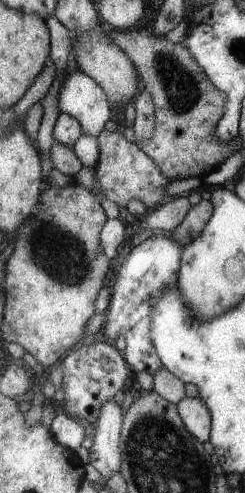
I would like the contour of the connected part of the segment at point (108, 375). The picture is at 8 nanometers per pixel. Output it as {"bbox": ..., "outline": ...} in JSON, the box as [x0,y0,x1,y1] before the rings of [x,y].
{"bbox":[58,342,128,424],"outline":[[[111,342],[80,345],[72,350],[59,366],[62,369],[61,387],[64,399],[58,405],[58,409],[75,418],[87,420],[91,424],[99,417],[103,404],[109,401],[117,390],[121,389],[127,378],[128,370],[122,352],[115,349]]]}

